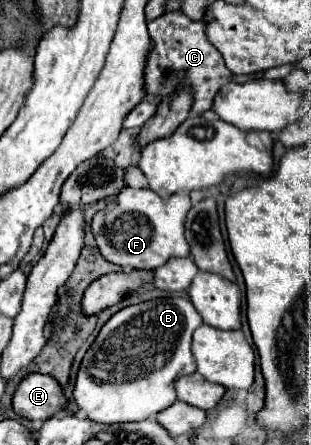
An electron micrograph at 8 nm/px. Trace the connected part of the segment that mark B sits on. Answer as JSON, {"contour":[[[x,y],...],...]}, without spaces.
{"contour":[[[171,296],[157,298],[149,302],[141,302],[135,306],[127,306],[113,314],[95,342],[89,346],[87,354],[81,360],[73,398],[79,408],[77,416],[93,420],[97,424],[125,424],[125,422],[141,422],[157,412],[165,410],[177,400],[175,380],[195,372],[195,360],[191,354],[191,336],[203,324],[199,312],[193,308],[189,298]]]}

